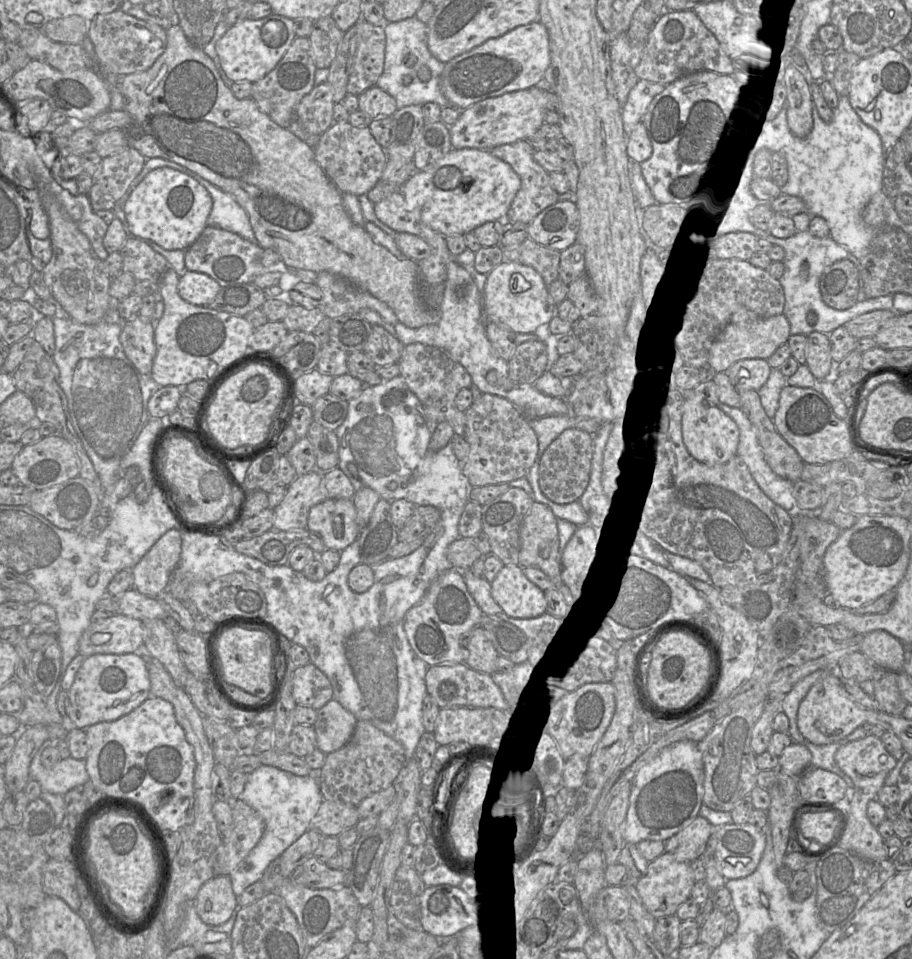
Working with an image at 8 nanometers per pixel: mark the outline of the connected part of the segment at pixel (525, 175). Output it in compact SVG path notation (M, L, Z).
M525 139L496 146L491 150L494 156L508 163L521 179L521 187L507 213L506 218L510 222L529 224L544 209L559 201L559 193L552 186L549 173L534 160L534 151L535 149Z

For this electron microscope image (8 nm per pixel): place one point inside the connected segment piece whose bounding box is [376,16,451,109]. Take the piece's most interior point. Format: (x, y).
(406, 44)

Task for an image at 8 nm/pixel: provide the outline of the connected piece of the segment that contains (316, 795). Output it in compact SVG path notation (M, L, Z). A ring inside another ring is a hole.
M263 764L248 774L239 799L246 802L260 816L264 823L264 832L256 846L228 875L236 897L251 884L260 881L267 866L310 828L310 821L323 800L317 773L297 776Z

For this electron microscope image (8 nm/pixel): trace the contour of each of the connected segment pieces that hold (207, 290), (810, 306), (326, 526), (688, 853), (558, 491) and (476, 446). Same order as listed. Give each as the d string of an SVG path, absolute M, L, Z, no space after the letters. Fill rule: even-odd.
M186 269L179 278L178 293L180 297L195 306L209 306L220 289L221 286L204 273Z
M761 230L761 238L767 239L773 245L779 245L785 252L785 272L779 279L782 285L785 305L783 314L790 324L790 334L808 336L812 332L821 332L829 335L839 326L845 325L853 318L874 310L892 310L893 295L881 296L871 299L860 298L852 307L846 310L836 310L829 307L823 301L819 288L819 279L824 270L833 263L847 259L860 266L860 260L848 252L844 247L836 243L831 237L818 238L808 231L796 232L788 238L775 238L769 231ZM810 311L817 313L818 320L814 325L808 324L806 316Z
M329 498L310 508L307 529L318 535L326 549L342 551L360 534L352 499Z
M698 815L684 829L664 842L665 852L680 862L691 863L701 857L712 831L712 825Z
M578 428L565 429L547 447L539 467L539 485L543 494L557 504L578 501L586 490L591 473L593 435Z
M482 393L465 411L465 420L464 438L469 443L470 451L461 463L462 472L472 487L510 483L526 477L537 457L538 438L522 411L504 397Z

